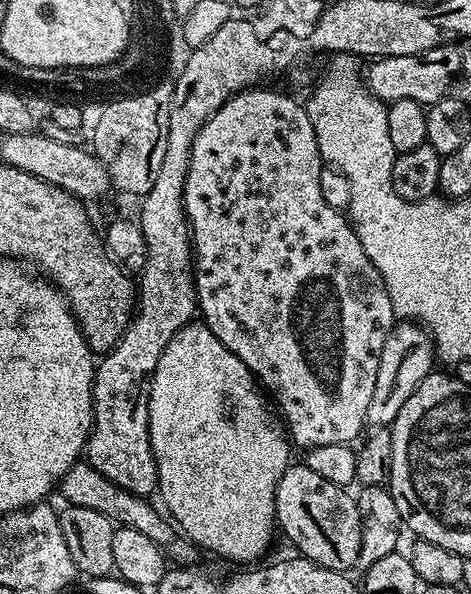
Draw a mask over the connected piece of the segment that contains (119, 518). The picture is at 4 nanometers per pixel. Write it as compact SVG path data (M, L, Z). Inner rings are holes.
M80 463L74 465L63 477L61 482L61 493L63 489L63 501L77 507L93 507L93 511L101 511L103 515L111 518L119 527L133 527L133 531L145 531L153 543L157 543L165 550L166 556L172 562L187 567L201 556L200 550L194 541L177 532L176 526L162 512L158 513L146 497L138 497L124 489L118 489L101 471L97 471L92 465ZM179 536L179 537L178 537ZM175 560L175 561L174 561Z

